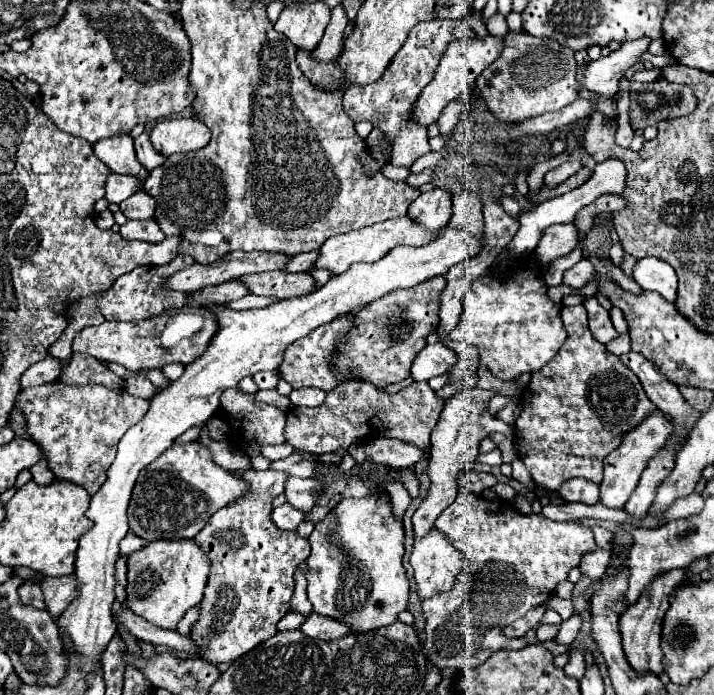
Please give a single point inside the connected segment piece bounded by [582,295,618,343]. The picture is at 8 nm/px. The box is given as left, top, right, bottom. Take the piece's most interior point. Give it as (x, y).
(600, 325)

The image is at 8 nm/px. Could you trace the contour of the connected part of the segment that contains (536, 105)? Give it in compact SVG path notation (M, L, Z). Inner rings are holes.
M508 31L508 35L504 37L504 49L502 49L500 57L488 69L484 69L484 73L478 77L476 85L488 105L488 111L496 119L506 121L506 123L524 123L526 119L538 117L546 111L560 111L562 107L566 107L568 103L572 103L578 97L576 69L578 67L574 61L574 53L570 49L564 49L548 39L532 37L526 31L524 33Z

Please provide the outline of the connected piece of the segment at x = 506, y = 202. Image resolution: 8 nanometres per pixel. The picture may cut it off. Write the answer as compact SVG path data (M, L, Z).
M503 195L501 197L501 204L504 211L506 211L508 215L513 217L514 219L519 218L520 213L521 213L521 208L518 205L518 203L513 199L513 197L508 196L508 195Z

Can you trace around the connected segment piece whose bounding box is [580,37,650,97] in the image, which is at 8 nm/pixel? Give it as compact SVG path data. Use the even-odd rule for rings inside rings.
M642 37L636 41L626 41L622 47L608 57L600 57L598 61L590 61L586 65L584 77L582 77L582 87L600 93L604 97L610 97L618 91L620 79L626 75L626 71L638 63L638 57L648 49L650 39Z

